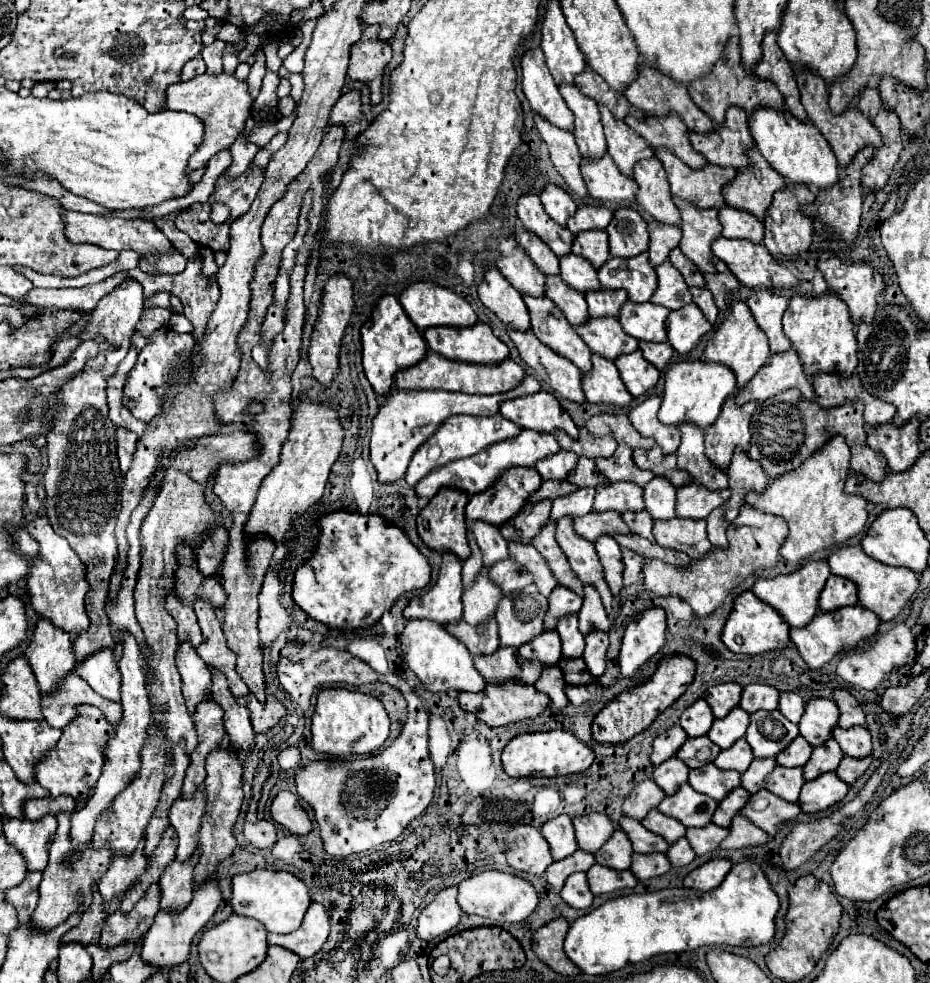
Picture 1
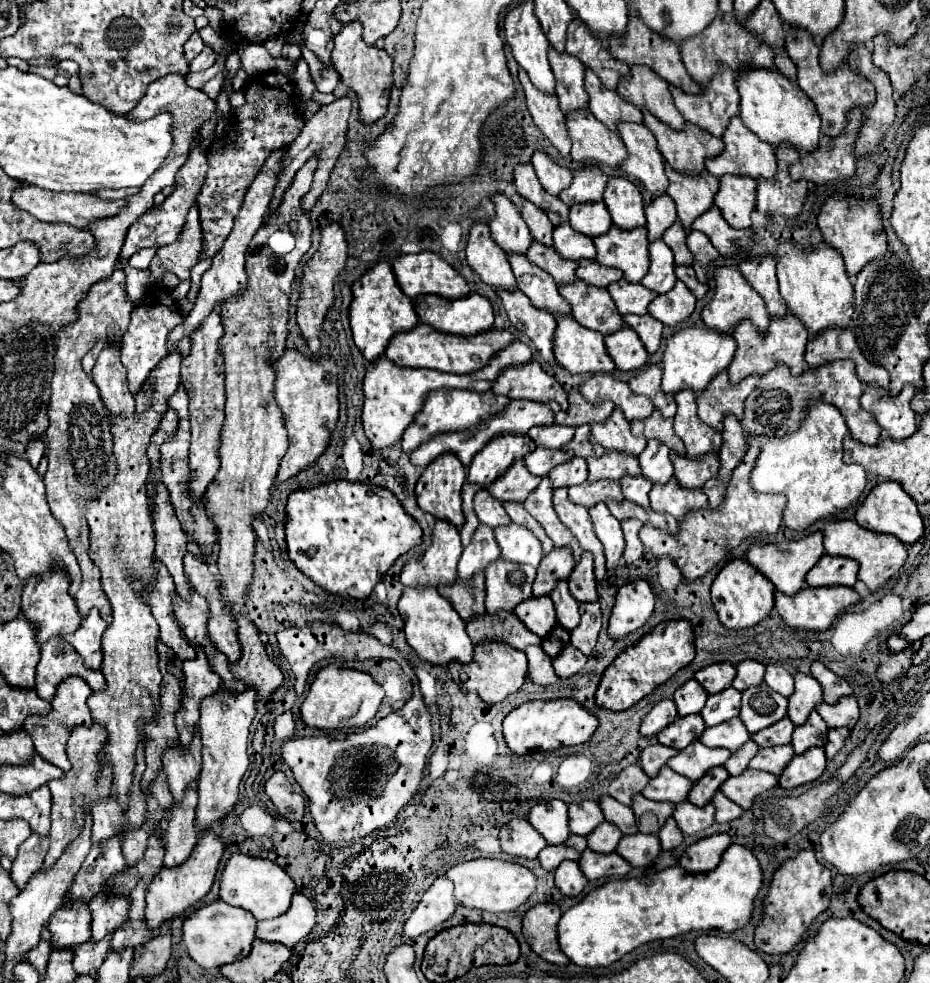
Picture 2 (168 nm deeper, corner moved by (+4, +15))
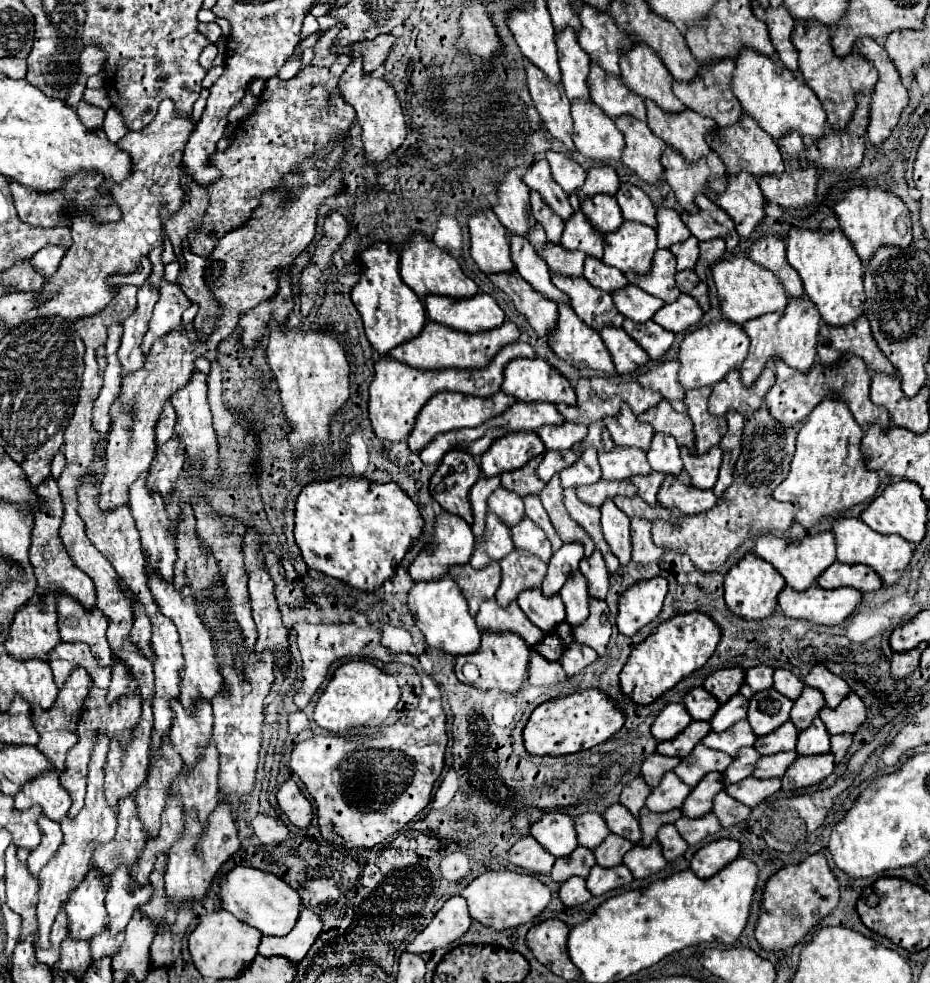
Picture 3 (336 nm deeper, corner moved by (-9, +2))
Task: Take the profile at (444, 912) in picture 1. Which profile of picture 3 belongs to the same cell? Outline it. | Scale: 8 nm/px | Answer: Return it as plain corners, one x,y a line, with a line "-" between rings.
453,896
445,906
435,914
431,924
407,944
407,950
413,954
423,954
429,950
445,948
457,938
461,938
471,926
471,916
467,912
467,902
461,896

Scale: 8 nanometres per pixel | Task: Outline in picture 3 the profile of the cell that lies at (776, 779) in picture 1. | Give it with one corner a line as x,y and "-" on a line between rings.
795,750
761,756
753,770
753,776
755,778
781,778
781,774
785,774
785,770
789,768
789,762
793,762
793,758
797,758

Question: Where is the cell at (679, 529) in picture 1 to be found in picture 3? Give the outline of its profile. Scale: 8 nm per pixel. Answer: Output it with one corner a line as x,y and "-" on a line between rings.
683,470
677,476
669,476
663,480
661,490
657,494
657,502
665,508
679,508
683,514
699,514
717,504
713,490
695,488
689,480
689,474

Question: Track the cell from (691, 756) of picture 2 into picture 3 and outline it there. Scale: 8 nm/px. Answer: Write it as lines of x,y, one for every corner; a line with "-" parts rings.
697,744
693,748
693,752
685,758
681,758
681,762
673,768
673,772
691,788
699,782
699,778
703,778
709,772
723,772
729,764
733,762
733,758
729,754
723,754
719,750
711,750
703,744

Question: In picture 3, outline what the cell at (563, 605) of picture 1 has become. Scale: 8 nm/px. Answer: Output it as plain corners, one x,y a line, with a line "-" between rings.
567,542
563,544
557,552
553,552
549,564
547,564
547,574
543,578
541,590
545,594
557,594
569,574
579,568
579,562
583,558
583,546
579,542

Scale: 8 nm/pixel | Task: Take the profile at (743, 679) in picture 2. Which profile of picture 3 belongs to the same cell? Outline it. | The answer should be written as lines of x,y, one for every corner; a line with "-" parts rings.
759,664
759,666
753,666
753,668
745,670
745,680
743,680
739,692
745,698
751,698
753,694
769,688
771,684
773,684
773,668
765,666
765,664

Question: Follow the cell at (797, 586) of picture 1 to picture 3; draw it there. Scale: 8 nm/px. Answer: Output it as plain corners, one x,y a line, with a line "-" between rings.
819,532
803,540
785,540
773,534
761,534
755,542
755,554
765,562
773,564
775,570
785,578
785,582
795,590
807,590
809,586
813,586
823,570
827,570
837,560
833,532

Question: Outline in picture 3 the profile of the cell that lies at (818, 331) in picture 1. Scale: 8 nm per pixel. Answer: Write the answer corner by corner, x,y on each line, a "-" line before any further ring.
791,226
787,236
787,262
799,272
805,294
817,306
825,324
845,326
863,314
863,264
857,258
853,244
839,228
821,232

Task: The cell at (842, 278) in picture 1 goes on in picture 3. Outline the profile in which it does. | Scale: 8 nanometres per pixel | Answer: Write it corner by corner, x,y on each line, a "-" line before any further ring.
855,186
855,188
847,190
845,198
835,204
835,212
839,216
839,226
841,226
843,234
847,234
847,238
855,246
863,264
871,258
871,254
873,254
873,250
877,250
877,246
883,246
883,244
909,246
911,244
911,238
913,238
911,216
909,216
905,202
899,196
885,192
877,186
873,186
873,188

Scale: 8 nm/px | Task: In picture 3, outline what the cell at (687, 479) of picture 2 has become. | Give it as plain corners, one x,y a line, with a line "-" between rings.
715,446
705,454
691,454
689,450
681,448
681,458
685,464
685,470
691,476
691,484
703,490
709,490
717,482
719,466
721,466
721,450

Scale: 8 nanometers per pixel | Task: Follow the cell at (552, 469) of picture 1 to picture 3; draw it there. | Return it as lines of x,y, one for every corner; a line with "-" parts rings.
563,422
559,426
541,426
537,434
547,450
569,450
573,448
573,444
585,438
587,426
575,422

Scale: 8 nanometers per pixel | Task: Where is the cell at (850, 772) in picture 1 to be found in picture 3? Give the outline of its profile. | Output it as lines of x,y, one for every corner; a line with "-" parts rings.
837,734
837,736
831,736
831,754
835,756
835,762
843,762
849,746
853,742
853,736
851,734

